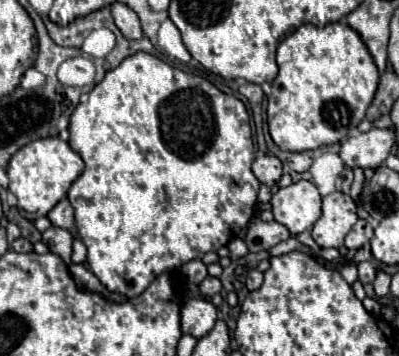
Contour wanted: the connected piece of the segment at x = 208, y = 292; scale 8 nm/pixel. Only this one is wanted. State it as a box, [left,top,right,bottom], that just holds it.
[199,276,221,296]

